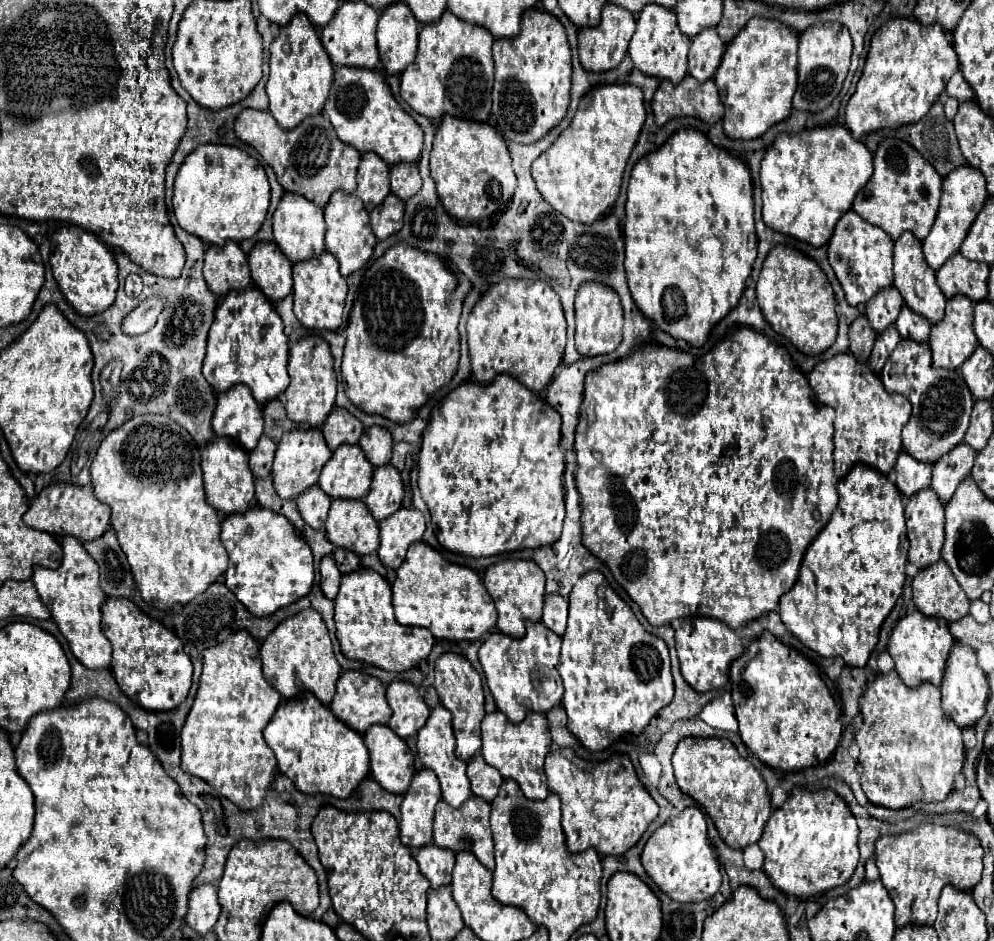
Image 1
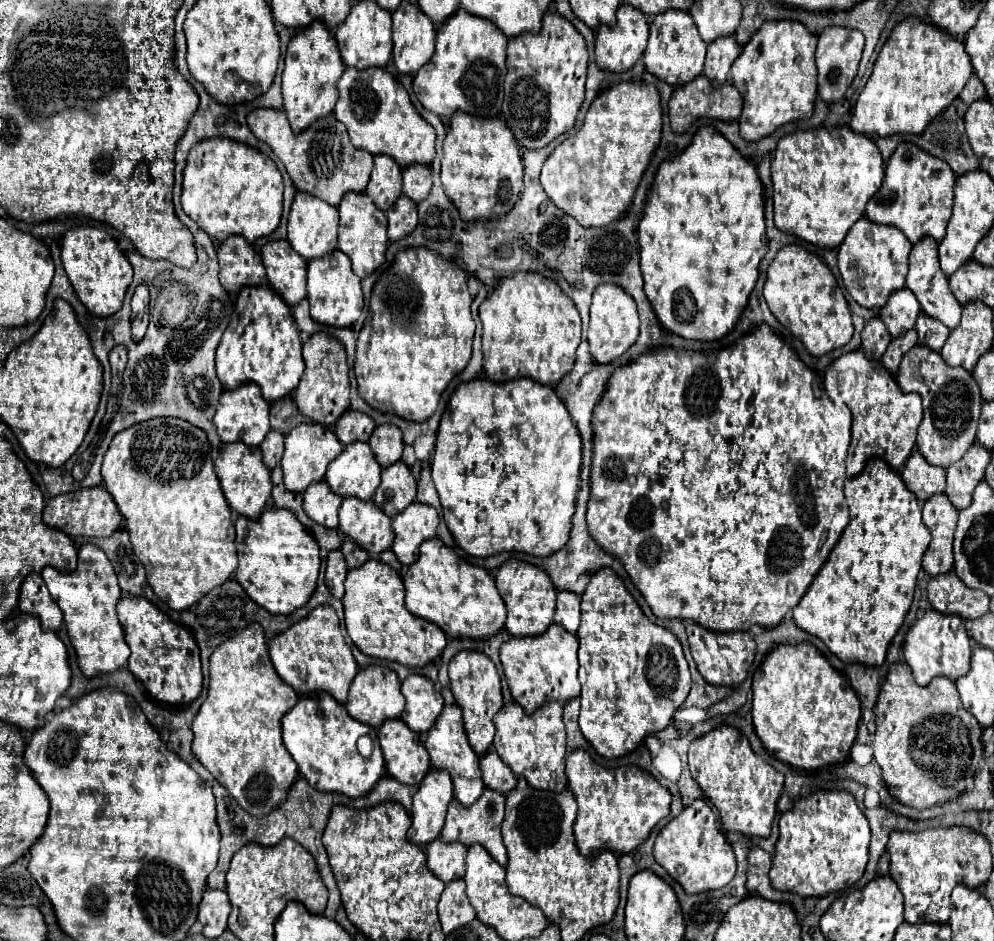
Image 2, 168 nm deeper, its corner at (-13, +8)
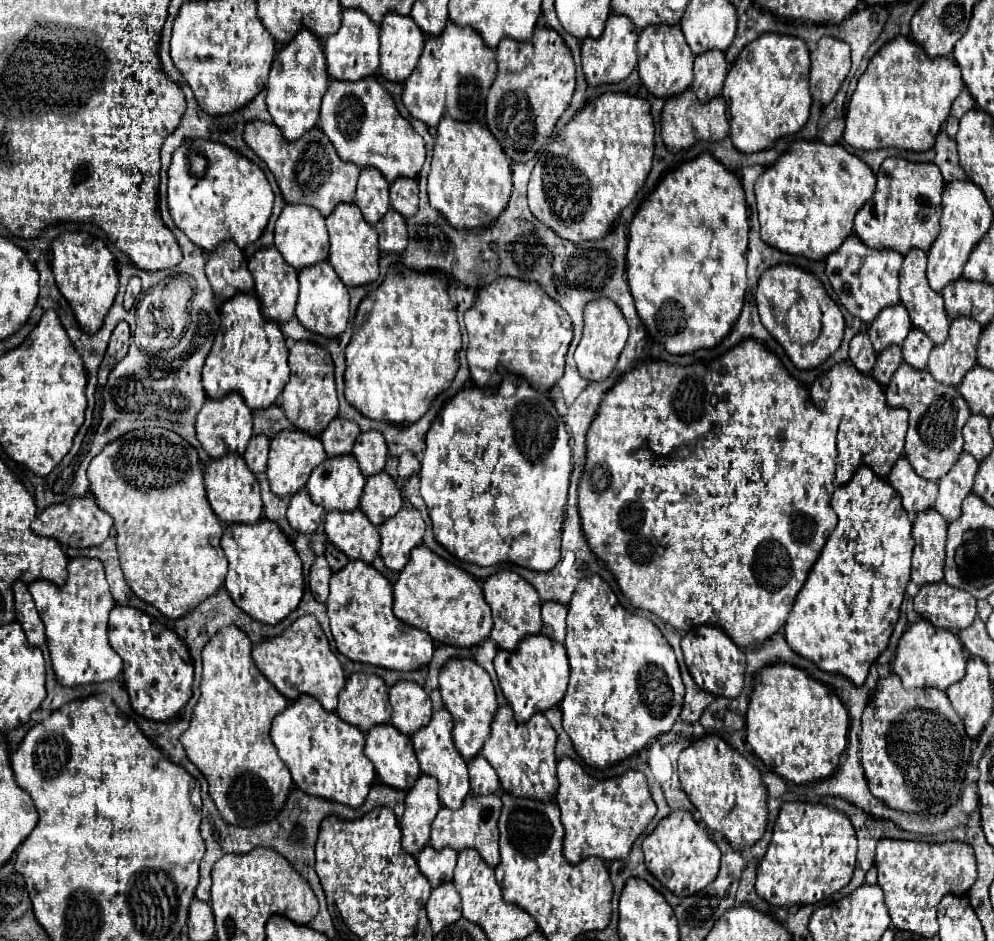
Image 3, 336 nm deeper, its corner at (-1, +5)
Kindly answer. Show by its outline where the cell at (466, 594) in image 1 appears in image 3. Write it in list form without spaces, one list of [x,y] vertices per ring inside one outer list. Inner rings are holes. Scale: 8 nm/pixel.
[[[426,545],[414,547],[408,565],[394,585],[394,615],[408,625],[424,629],[434,641],[454,647],[474,647],[492,631],[490,607],[476,577],[442,559]]]

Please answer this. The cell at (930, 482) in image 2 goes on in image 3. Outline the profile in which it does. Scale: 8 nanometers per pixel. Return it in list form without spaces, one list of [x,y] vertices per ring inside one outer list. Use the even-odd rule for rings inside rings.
[[[900,457],[894,463],[894,467],[888,475],[888,481],[900,493],[902,505],[906,511],[920,513],[934,505],[938,485],[934,481],[928,481],[928,479],[922,479],[920,475],[916,475],[906,457]]]

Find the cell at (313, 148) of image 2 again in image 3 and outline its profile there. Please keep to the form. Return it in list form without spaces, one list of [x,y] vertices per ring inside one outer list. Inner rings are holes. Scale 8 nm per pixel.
[[[248,121],[244,125],[244,141],[274,173],[286,203],[312,205],[326,217],[340,201],[350,203],[354,199],[360,167],[342,161],[320,127],[306,131],[296,141],[286,141],[274,123]]]

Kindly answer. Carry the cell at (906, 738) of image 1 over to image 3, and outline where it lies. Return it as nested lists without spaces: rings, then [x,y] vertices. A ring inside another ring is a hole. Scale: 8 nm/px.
[[[888,675],[880,679],[874,691],[874,697],[862,713],[862,731],[860,731],[860,761],[866,773],[868,787],[874,797],[884,801],[888,807],[904,813],[924,813],[940,815],[944,813],[962,793],[966,767],[970,761],[970,737],[964,731],[962,719],[950,705],[950,699],[940,689],[918,689],[908,691],[902,687],[898,675]]]

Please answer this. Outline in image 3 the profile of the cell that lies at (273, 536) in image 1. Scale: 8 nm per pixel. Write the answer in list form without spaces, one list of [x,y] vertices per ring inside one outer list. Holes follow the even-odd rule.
[[[268,519],[252,525],[232,523],[224,529],[222,549],[230,563],[226,591],[242,611],[246,611],[256,621],[276,625],[298,607],[304,595],[302,561],[298,559],[298,553],[286,535],[282,535],[278,523],[270,523]]]

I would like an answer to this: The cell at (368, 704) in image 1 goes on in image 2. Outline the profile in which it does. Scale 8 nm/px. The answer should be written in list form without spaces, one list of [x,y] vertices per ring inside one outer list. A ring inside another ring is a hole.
[[[378,664],[358,670],[358,674],[354,676],[354,680],[350,684],[346,710],[350,712],[350,716],[354,720],[358,720],[362,724],[370,724],[374,730],[378,730],[386,720],[400,718],[400,714],[404,710],[404,700],[402,700],[400,680],[398,680],[396,672],[392,672],[386,666],[378,666]]]

